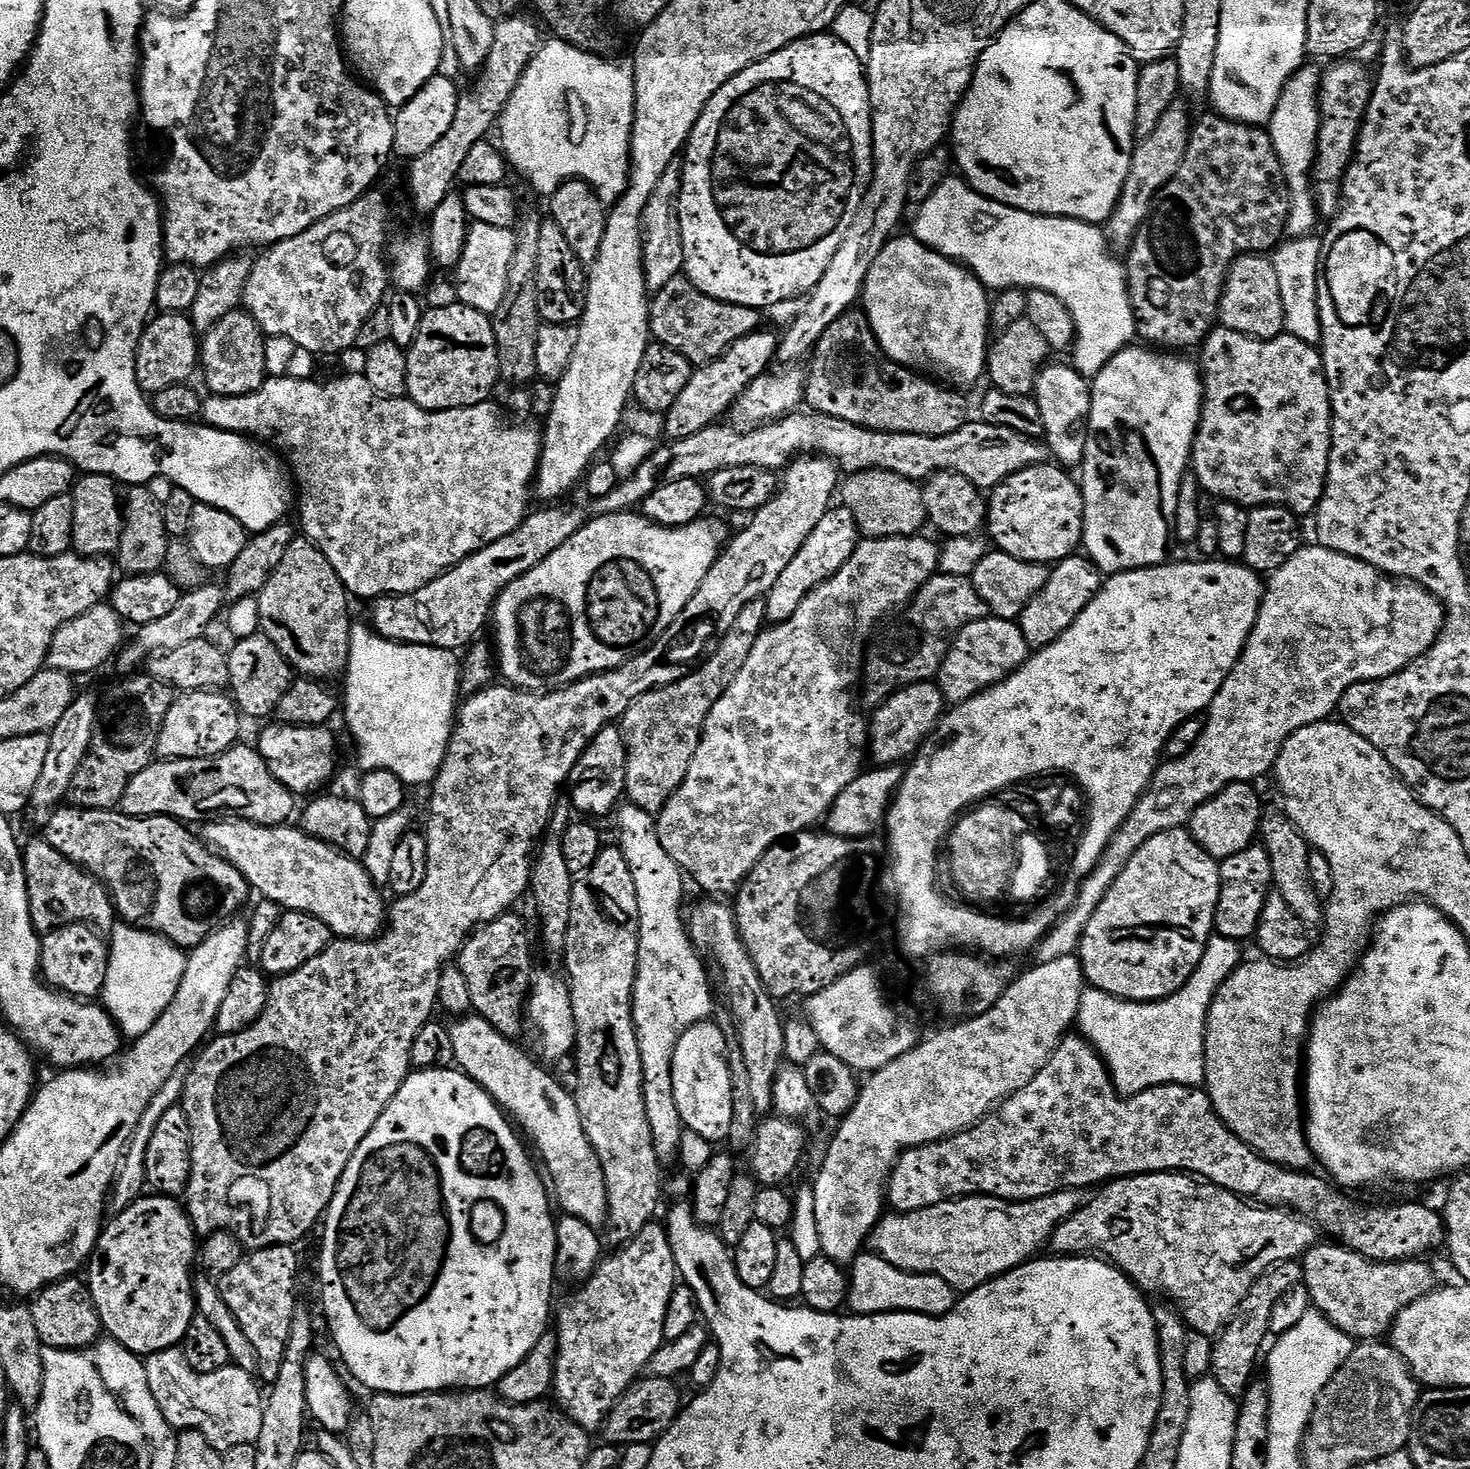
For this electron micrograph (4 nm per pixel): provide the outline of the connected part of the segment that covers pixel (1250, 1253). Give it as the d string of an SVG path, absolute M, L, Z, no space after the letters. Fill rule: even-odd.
M1146 1172L1143 1176L1126 1176L1105 1183L1099 1189L1096 1197L1089 1199L1066 1222L1062 1222L1054 1231L1050 1248L1053 1253L1062 1256L1078 1256L1081 1254L1095 1254L1116 1265L1120 1271L1128 1275L1132 1283L1145 1294L1160 1296L1165 1301L1171 1302L1184 1317L1184 1323L1193 1332L1201 1332L1213 1338L1224 1331L1224 1327L1232 1321L1232 1316L1240 1306L1246 1294L1250 1294L1250 1286L1258 1282L1258 1278L1264 1272L1269 1272L1278 1262L1283 1260L1300 1260L1308 1249L1318 1242L1317 1225L1309 1217L1301 1216L1295 1210L1281 1208L1279 1206L1265 1206L1257 1204L1243 1196L1237 1196L1235 1192L1228 1192L1225 1188L1219 1188L1217 1184L1209 1184L1191 1174L1183 1172Z

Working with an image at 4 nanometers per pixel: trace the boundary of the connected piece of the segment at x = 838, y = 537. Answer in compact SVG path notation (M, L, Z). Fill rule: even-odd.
M833 506L828 513L814 526L814 534L806 538L802 550L794 554L790 561L790 566L782 570L778 582L774 583L772 589L766 595L768 601L768 619L772 624L780 624L783 620L788 620L802 606L802 602L812 591L822 582L826 582L831 576L836 576L846 562L854 554L854 550L860 545L862 533L858 522L854 522L854 514L843 506Z

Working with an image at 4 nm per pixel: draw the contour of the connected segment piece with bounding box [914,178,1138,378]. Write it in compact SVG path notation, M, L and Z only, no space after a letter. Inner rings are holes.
M960 178L953 184L939 184L925 204L920 205L914 224L916 239L928 248L941 252L949 260L964 265L985 289L1037 288L1054 294L1054 298L1062 298L1076 326L1076 342L1070 352L1070 363L1085 378L1095 378L1110 362L1110 358L1137 339L1138 321L1132 310L1132 298L1128 295L1126 268L1108 253L1110 241L1103 227L1065 216L1035 216L1033 212L1020 212L1002 202L986 198L981 192L975 192L971 184Z

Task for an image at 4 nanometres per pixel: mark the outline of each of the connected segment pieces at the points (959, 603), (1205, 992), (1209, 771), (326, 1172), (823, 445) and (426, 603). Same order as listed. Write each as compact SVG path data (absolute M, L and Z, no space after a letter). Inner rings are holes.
M937 574L927 580L907 607L891 621L893 624L885 630L880 644L873 643L867 653L862 664L862 684L868 687L869 698L880 702L906 684L935 681L956 635L970 622L984 620L989 614L982 594L969 577Z
M1219 934L1212 935L1208 940L1202 962L1194 970L1186 986L1165 1000L1151 1002L1120 1000L1100 988L1085 987L1081 996L1078 1032L1103 1057L1112 1085L1121 1096L1136 1096L1147 1088L1157 1088L1163 1084L1185 1084L1187 1088L1204 1084L1204 1033L1208 1029L1208 1011L1211 1009L1212 1000L1216 997L1216 991L1241 964L1240 948L1242 944L1239 940L1231 940Z
M1301 546L1298 554L1286 562L1286 566L1267 577L1264 602L1254 630L1234 670L1226 682L1222 682L1212 705L1206 709L1206 730L1202 730L1202 738L1198 738L1194 750L1177 760L1165 759L1156 769L1130 818L1126 818L1120 832L1114 834L1098 866L1080 885L1080 893L1072 909L1035 949L1035 959L1046 964L1054 962L1056 958L1073 955L1079 949L1080 939L1086 934L1086 926L1090 926L1090 918L1094 918L1094 910L1098 910L1110 886L1118 882L1118 874L1126 870L1130 858L1142 850L1147 840L1154 838L1154 834L1185 827L1198 806L1214 798L1226 786L1256 782L1259 776L1267 772L1269 775L1280 757L1281 744L1285 744L1298 730L1327 721L1331 717L1328 715L1331 712L1333 715L1339 709L1340 699L1346 690L1350 690L1350 686L1359 684L1361 680L1390 678L1426 654L1444 629L1445 619L1445 605L1416 581L1393 578L1379 572L1365 560L1350 558L1329 548Z
M684 607L682 614L670 624L651 647L610 671L598 672L587 676L586 679L576 680L573 684L566 685L565 688L557 688L547 694L537 694L511 686L503 686L504 688L489 686L467 697L459 705L458 711L455 713L452 737L449 738L448 752L430 785L432 801L429 802L428 808L432 811L432 817L429 818L428 829L426 829L426 850L428 851L426 854L426 882L422 882L422 886L418 886L418 890L414 890L414 894L399 897L393 908L391 905L386 916L386 931L377 936L375 940L333 939L328 948L322 954L318 954L318 958L310 958L310 962L306 962L306 966L285 976L275 977L269 983L268 1004L262 1010L258 1022L254 1022L249 1028L238 1034L217 1035L215 1038L209 1039L199 1049L195 1059L191 1061L182 1101L182 1107L184 1113L188 1115L192 1131L192 1177L186 1193L186 1201L188 1200L186 1211L193 1228L201 1237L206 1237L211 1232L225 1231L229 1227L228 1220L233 1220L237 1224L237 1226L235 1225L236 1237L245 1249L271 1248L273 1244L296 1246L315 1224L317 1227L321 1223L350 1158L354 1158L358 1146L362 1146L362 1138L366 1138L366 1134L370 1134L370 1130L374 1130L374 1122L378 1122L378 1118L382 1118L386 1106L390 1106L394 1094L398 1094L398 1090L404 1084L404 1079L413 1071L410 1050L414 1046L414 1038L418 1034L418 1030L422 1030L422 1026L429 1024L433 1019L432 1011L437 1011L441 967L451 961L448 960L451 956L453 959L459 953L460 949L464 947L464 941L481 924L489 924L490 921L497 920L511 909L508 908L511 904L518 903L523 896L525 899L532 883L534 853L537 851L538 842L543 841L548 831L548 820L552 817L552 809L556 807L558 799L556 791L559 788L561 791L567 785L568 776L574 770L580 755L587 750L588 743L604 728L623 720L626 710L630 710L630 706L638 698L642 698L642 694L664 685L673 684L674 681L680 681L682 677L688 675L689 665L684 664L696 659L708 645L711 645L714 634L704 634L704 624L702 623L695 623L695 628L692 628L692 632L690 632L688 616L692 616L692 608Z
M797 410L771 424L762 424L751 430L741 430L728 422L717 422L709 428L698 430L698 434L690 434L690 438L661 443L650 454L650 458L646 458L646 462L642 462L634 474L623 477L620 484L610 490L610 494L591 501L591 515L609 516L639 509L644 500L650 498L658 486L666 486L666 482L679 482L681 478L703 481L718 470L730 470L730 466L783 470L793 460L809 454L835 462L848 474L877 468L907 480L924 482L937 472L957 472L981 490L991 490L1015 472L1031 468L1033 464L1043 464L1050 456L1047 447L1039 439L983 422L963 424L954 430L954 434L923 436L875 432L833 416L822 416L811 410Z
M544 506L541 512L533 511L514 531L506 534L506 538L498 538L498 542L490 542L490 546L470 554L450 571L434 578L434 582L401 596L379 597L371 605L370 624L376 635L400 644L467 649L487 624L489 627L496 599L502 590L550 558L558 546L570 542L570 538L574 538L590 519L589 513L580 508L556 507L560 506Z

